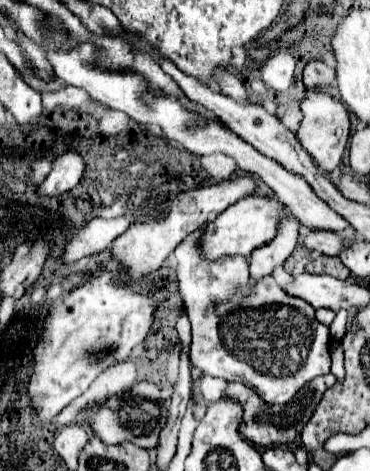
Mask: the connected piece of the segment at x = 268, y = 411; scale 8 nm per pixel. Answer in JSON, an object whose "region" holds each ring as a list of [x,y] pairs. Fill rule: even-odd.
{"region":[[[321,376],[321,378],[315,378],[313,382],[305,384],[299,392],[299,396],[295,400],[291,400],[289,404],[285,406],[269,406],[265,404],[261,398],[257,398],[257,394],[247,388],[245,384],[239,384],[239,382],[233,382],[227,386],[227,390],[223,392],[225,398],[235,398],[235,402],[239,402],[243,406],[243,422],[239,426],[239,434],[243,438],[247,438],[251,444],[255,446],[263,446],[267,448],[269,444],[277,444],[277,442],[293,442],[297,434],[301,434],[305,422],[311,418],[315,406],[319,404],[323,392],[327,388],[331,388],[335,384],[335,376]]]}

